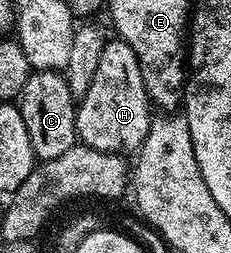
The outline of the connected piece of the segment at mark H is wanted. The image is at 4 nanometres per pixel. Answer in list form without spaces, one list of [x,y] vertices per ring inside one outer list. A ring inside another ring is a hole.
[[[106,39],[95,79],[87,94],[77,104],[77,139],[88,148],[104,152],[133,154],[147,138],[151,119],[149,95],[143,86],[139,58],[126,40]],[[130,152],[130,153],[129,153]]]

